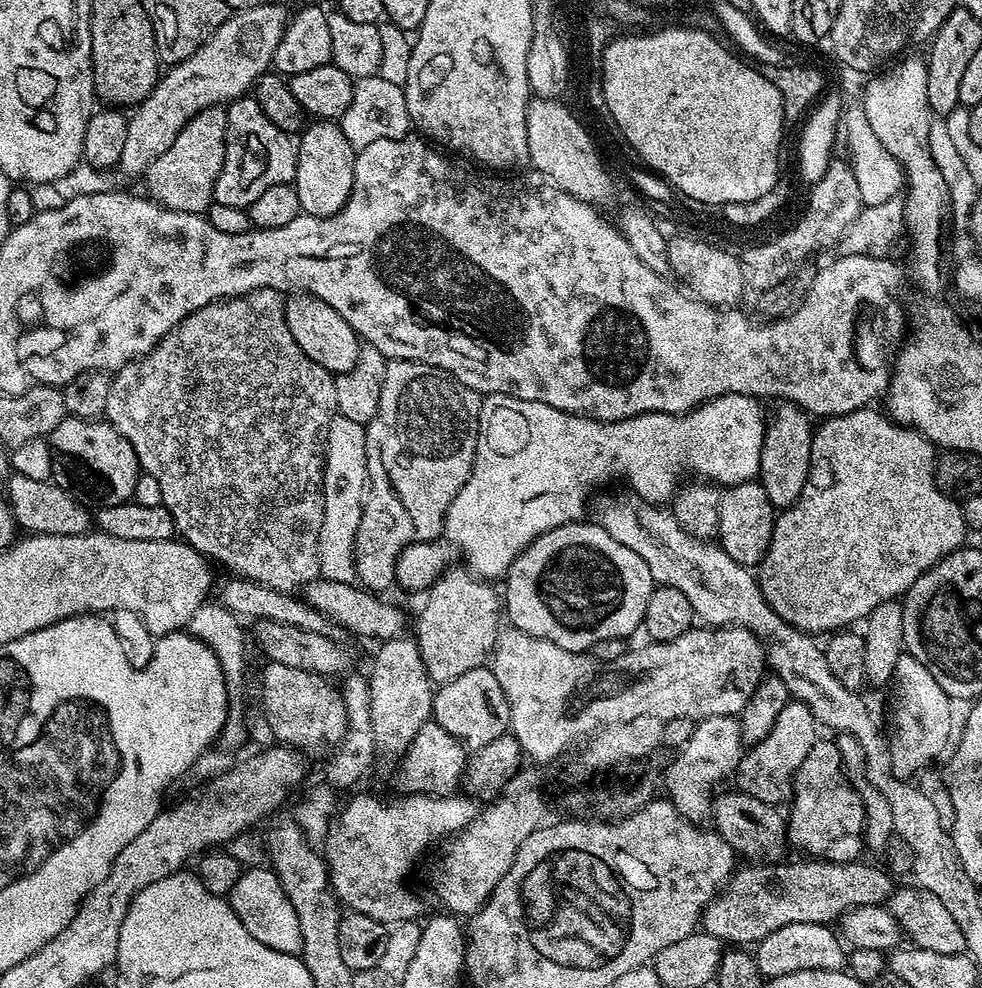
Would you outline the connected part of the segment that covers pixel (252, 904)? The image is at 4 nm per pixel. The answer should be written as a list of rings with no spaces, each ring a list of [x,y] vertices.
[[[248,866],[241,871],[237,885],[226,897],[226,903],[236,919],[242,922],[242,926],[246,930],[250,930],[250,934],[254,938],[258,938],[258,942],[262,946],[266,946],[270,952],[281,952],[295,957],[297,954],[302,953],[302,926],[298,922],[294,902],[290,902],[290,898],[286,898],[286,890],[282,890],[282,882],[278,882],[278,878],[271,867],[260,867]]]

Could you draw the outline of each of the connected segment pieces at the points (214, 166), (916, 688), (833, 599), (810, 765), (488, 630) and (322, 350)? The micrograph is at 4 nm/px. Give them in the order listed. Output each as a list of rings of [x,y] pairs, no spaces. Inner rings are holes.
[[[223,107],[207,108],[194,118],[190,118],[186,122],[186,126],[182,126],[182,130],[176,135],[174,142],[170,142],[170,150],[158,154],[158,158],[154,158],[154,162],[148,167],[146,173],[147,195],[156,203],[161,204],[163,208],[169,208],[175,212],[207,213],[209,206],[214,202],[212,198],[214,186],[218,182],[218,174],[224,165],[224,143],[227,133],[228,114]]]
[[[904,654],[898,658],[891,683],[896,686],[896,709],[892,712],[890,743],[892,746],[892,769],[902,780],[919,777],[940,755],[953,739],[952,716],[948,713],[950,697],[938,686],[934,674],[918,662],[918,658]]]
[[[869,406],[854,410],[850,414],[827,417],[821,423],[824,425],[821,428],[819,425],[813,431],[810,474],[806,478],[806,486],[802,486],[802,494],[798,502],[792,504],[790,508],[783,509],[777,515],[768,553],[764,556],[763,562],[758,565],[760,589],[766,602],[789,626],[797,628],[799,632],[832,634],[837,630],[844,630],[855,625],[852,624],[855,620],[866,621],[879,604],[903,597],[910,590],[910,586],[914,586],[914,582],[922,578],[922,574],[926,574],[939,560],[946,558],[951,552],[956,552],[965,543],[966,529],[960,504],[937,486],[933,465],[924,457],[933,455],[933,441],[927,440],[924,434],[916,431],[915,428],[898,424],[883,411],[880,413],[875,412],[876,410],[875,407]]]
[[[817,739],[816,744],[802,758],[802,766],[796,771],[794,781],[794,795],[790,801],[792,813],[786,816],[786,832],[792,840],[804,852],[809,852],[811,859],[816,862],[829,864],[850,864],[861,859],[860,851],[865,851],[864,842],[864,807],[860,801],[860,795],[844,774],[842,758],[835,739]]]
[[[449,567],[444,575],[428,589],[424,609],[416,620],[414,639],[422,654],[422,666],[426,666],[426,674],[433,685],[439,686],[446,682],[454,682],[454,678],[462,678],[466,670],[481,667],[491,657],[496,647],[496,637],[502,631],[502,596],[499,591],[491,588],[492,584],[479,576],[472,575],[467,567]]]
[[[292,294],[285,299],[284,317],[286,326],[290,326],[290,334],[294,334],[294,342],[298,342],[302,354],[318,362],[318,366],[326,371],[333,374],[349,372],[354,362],[358,362],[362,341],[350,326],[350,322],[346,322],[346,318],[342,318],[342,314],[334,310],[334,306],[326,306],[326,302],[322,302],[317,296]]]

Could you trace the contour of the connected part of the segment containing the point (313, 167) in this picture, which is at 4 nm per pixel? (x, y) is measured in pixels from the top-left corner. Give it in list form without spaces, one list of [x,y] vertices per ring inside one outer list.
[[[316,120],[299,133],[294,187],[303,215],[333,216],[342,211],[354,182],[356,154],[357,149],[346,142],[346,134],[342,134],[339,123],[331,120]]]

